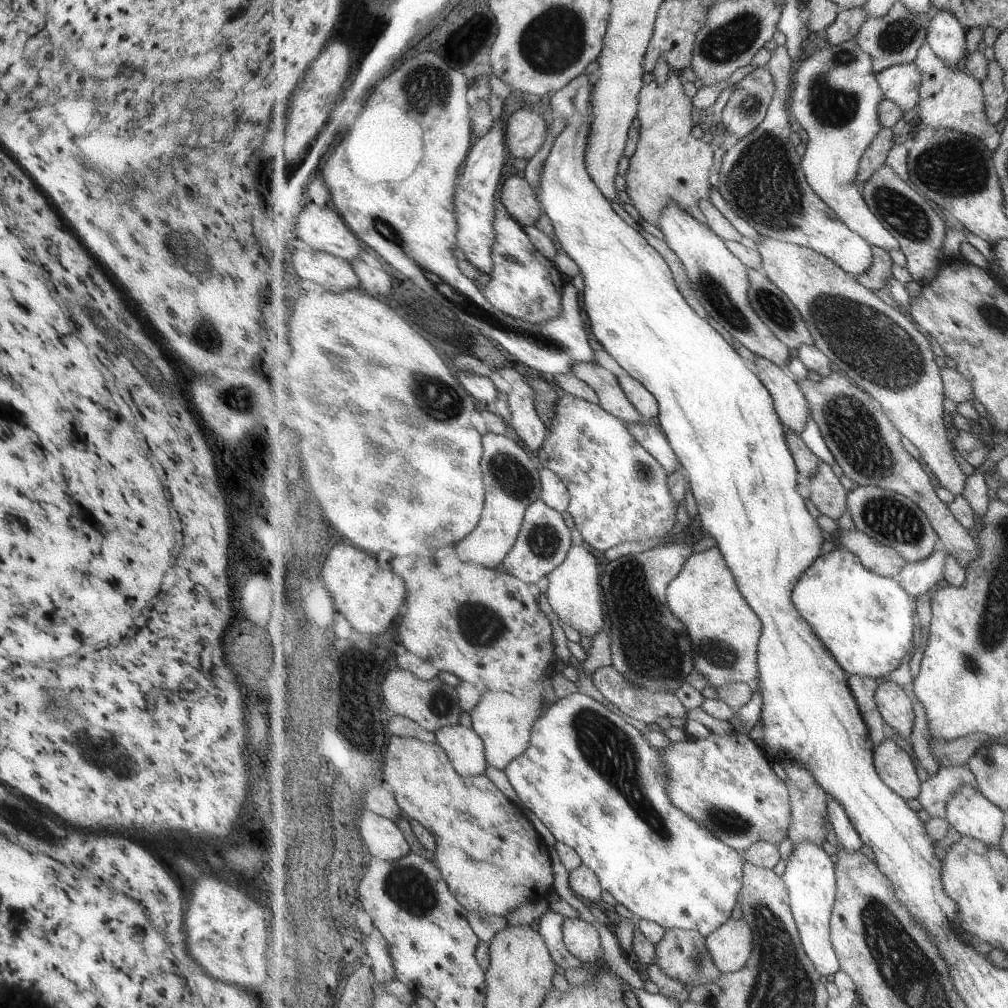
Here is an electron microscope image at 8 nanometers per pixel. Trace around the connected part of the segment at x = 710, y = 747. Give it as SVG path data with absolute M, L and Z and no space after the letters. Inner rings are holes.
M732 731L723 736L711 733L709 738L671 742L666 749L659 750L668 766L668 789L673 804L695 820L701 821L735 850L748 849L757 841L765 841L780 846L788 838L792 826L792 800L789 788L781 780L769 760L765 750L743 733Z

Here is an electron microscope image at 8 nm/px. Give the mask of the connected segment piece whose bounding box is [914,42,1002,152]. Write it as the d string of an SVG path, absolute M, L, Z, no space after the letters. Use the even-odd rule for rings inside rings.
M927 42L920 48L915 64L924 72L920 84L920 103L918 104L921 125L936 129L955 129L973 134L995 152L1001 144L999 130L988 119L986 113L986 96L982 82L977 80L962 66L947 65Z

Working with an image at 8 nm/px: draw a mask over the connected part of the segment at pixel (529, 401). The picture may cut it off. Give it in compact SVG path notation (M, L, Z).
M511 366L499 372L512 386L506 396L507 405L511 410L510 424L527 449L537 453L544 445L550 430L537 412L535 389L525 375L517 373Z

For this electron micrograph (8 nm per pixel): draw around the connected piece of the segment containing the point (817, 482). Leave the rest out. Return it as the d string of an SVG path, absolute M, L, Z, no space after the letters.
M821 461L819 472L808 482L809 498L821 514L838 521L848 511L847 497L850 491L845 490L830 464Z

